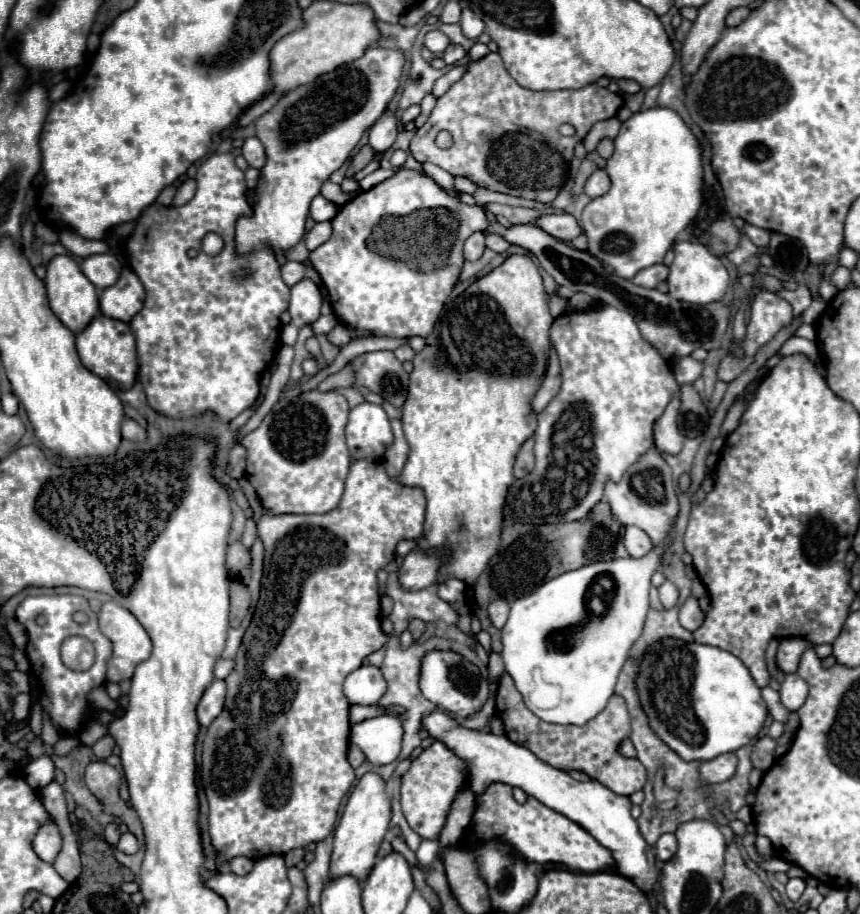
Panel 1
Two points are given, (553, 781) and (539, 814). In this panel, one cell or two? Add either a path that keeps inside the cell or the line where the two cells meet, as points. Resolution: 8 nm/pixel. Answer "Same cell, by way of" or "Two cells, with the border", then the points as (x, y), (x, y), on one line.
Two cells, with the border (528, 797), (535, 798), (544, 806), (548, 806), (548, 808), (563, 814), (590, 834)

